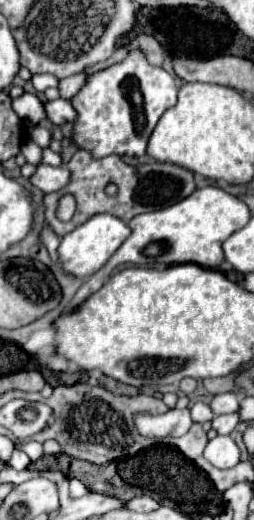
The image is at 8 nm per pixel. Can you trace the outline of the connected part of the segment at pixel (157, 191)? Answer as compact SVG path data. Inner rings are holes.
M77 149L73 159L65 167L71 171L71 183L67 187L63 187L61 191L57 191L57 193L45 195L47 221L59 237L67 235L69 231L73 231L75 227L79 227L81 223L85 223L87 219L91 219L97 213L111 213L111 215L115 215L123 221L131 221L131 217L135 217L139 213L163 209L167 205L175 205L175 201L183 201L183 197L189 197L195 191L193 173L185 167L171 165L171 163L151 161L151 163L135 167L135 165L127 165L125 161L121 161L119 155L107 155L103 159L95 159L85 149ZM109 183L117 185L115 195L105 193L105 187ZM67 193L71 193L75 197L77 211L75 211L71 221L63 223L63 221L57 219L55 211L57 211L61 195L67 195Z

